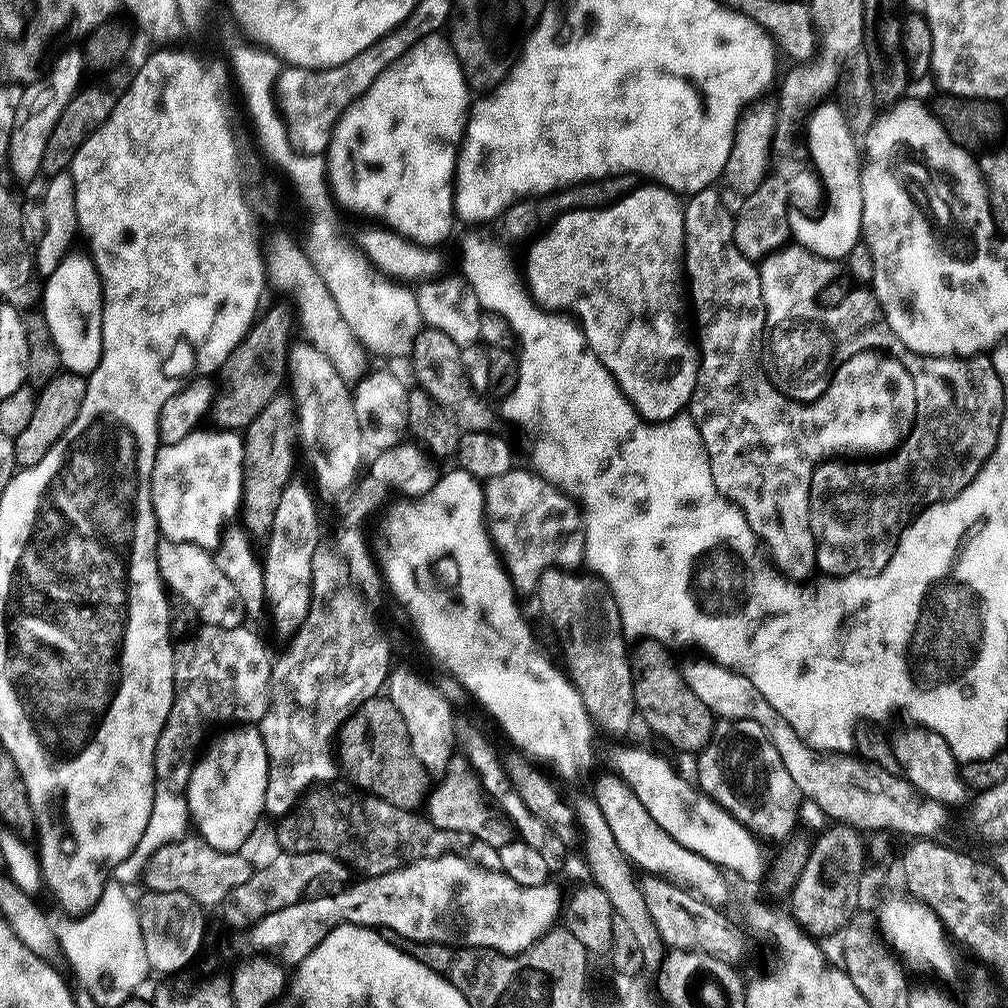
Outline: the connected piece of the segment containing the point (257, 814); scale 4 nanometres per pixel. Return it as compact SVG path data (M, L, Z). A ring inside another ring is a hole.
M259 727L229 728L232 728L229 732L217 731L217 736L211 737L212 745L210 740L206 751L192 767L186 781L186 798L199 835L210 838L219 848L240 850L259 828L261 831L269 811L268 759Z

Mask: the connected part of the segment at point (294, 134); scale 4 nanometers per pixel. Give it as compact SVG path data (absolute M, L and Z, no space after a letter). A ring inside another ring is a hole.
M351 62L348 66L339 64L333 68L285 67L276 80L274 97L275 107L286 110L284 125L292 145L309 158L327 153L338 117L367 88L365 84L356 82L356 68L352 68Z

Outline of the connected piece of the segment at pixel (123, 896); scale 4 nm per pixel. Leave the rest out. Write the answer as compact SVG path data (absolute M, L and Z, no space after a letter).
M117 874L110 878L110 882L106 886L106 890L102 894L102 902L94 910L94 914L90 914L85 920L64 920L62 924L68 944L73 947L73 952L76 955L76 960L82 964L82 970L84 971L84 977L90 982L90 992L96 995L97 1001L101 1005L108 1004L108 1006L115 1005L118 998L122 998L122 994L126 994L126 990L130 990L130 986L134 986L134 982L138 982L142 977L149 975L153 971L154 961L150 954L148 946L148 931L145 930L144 926L144 915L140 909L140 898L138 895L138 888L133 881L129 880L127 876L123 874Z

